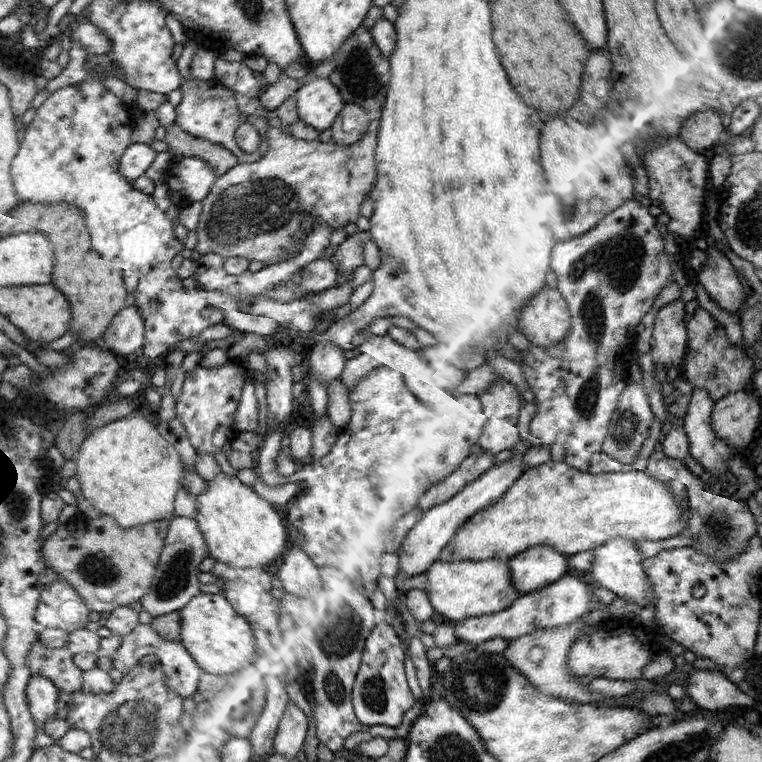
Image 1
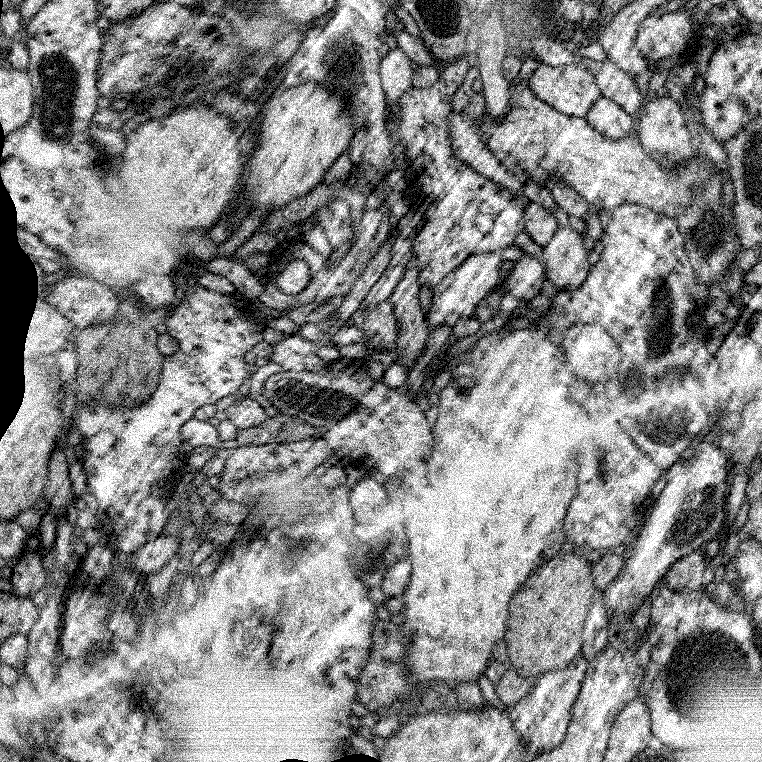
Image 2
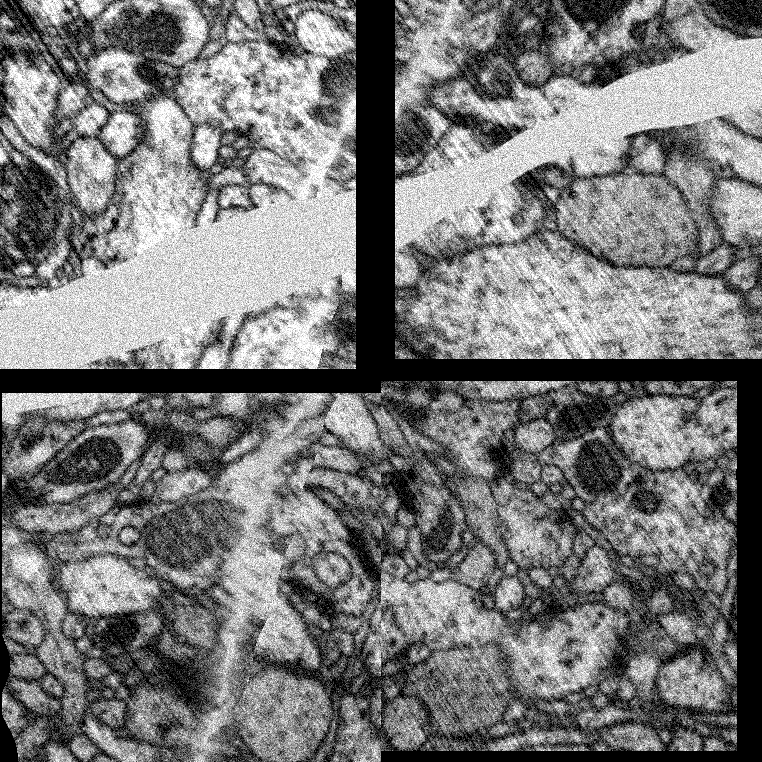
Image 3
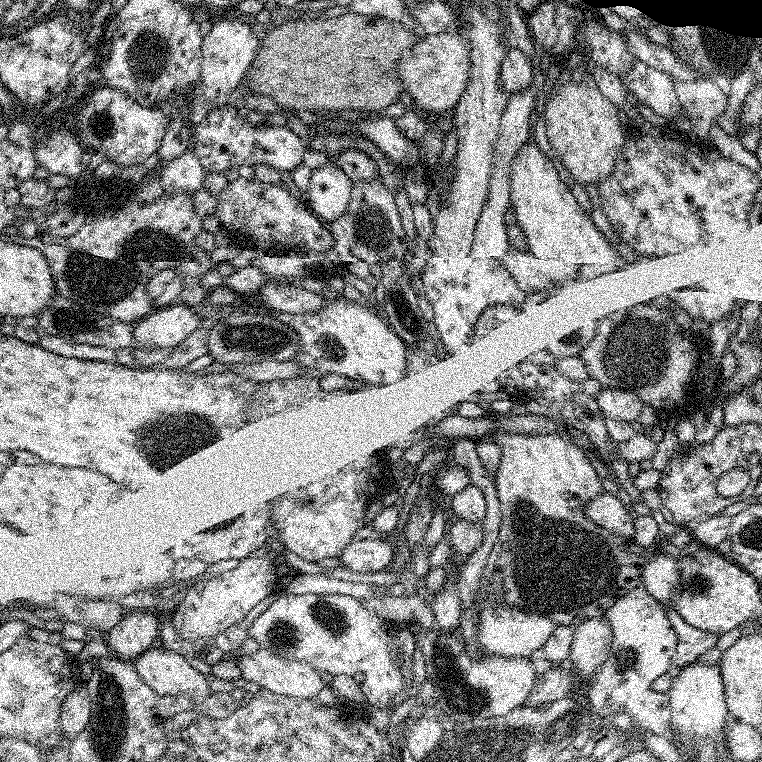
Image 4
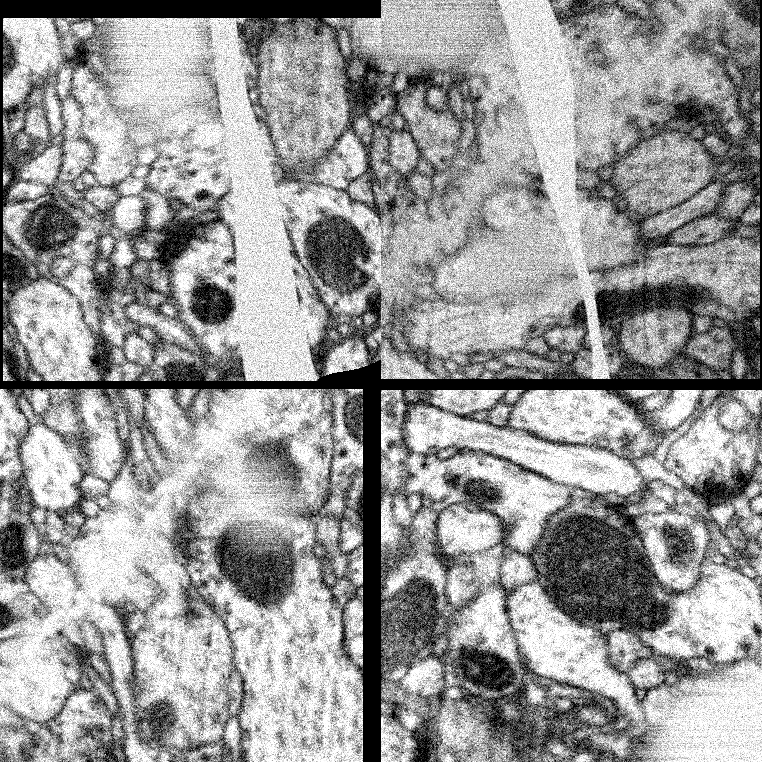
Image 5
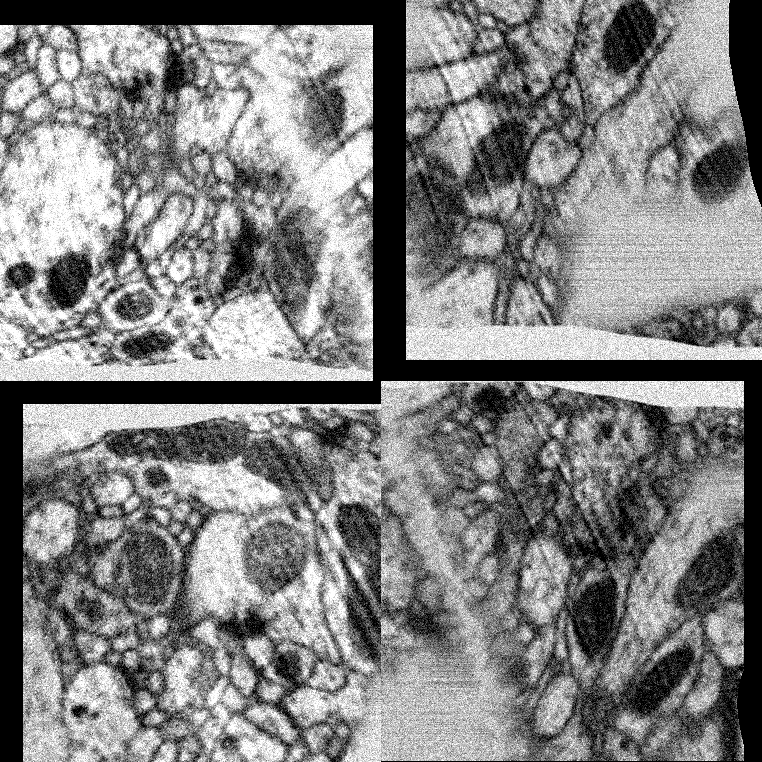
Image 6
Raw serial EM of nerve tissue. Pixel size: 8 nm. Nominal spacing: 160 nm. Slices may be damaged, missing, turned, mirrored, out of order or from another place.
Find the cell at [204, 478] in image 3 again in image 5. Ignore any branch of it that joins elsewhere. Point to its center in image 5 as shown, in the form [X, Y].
[405, 154]

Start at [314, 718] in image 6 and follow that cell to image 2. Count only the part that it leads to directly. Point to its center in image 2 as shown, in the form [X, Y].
[370, 503]

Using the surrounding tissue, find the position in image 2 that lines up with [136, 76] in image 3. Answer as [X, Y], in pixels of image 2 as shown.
[661, 165]

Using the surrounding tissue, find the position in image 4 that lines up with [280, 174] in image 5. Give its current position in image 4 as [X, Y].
[211, 98]

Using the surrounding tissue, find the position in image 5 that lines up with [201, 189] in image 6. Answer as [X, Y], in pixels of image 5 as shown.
[396, 93]

